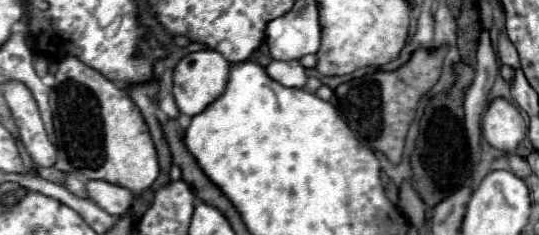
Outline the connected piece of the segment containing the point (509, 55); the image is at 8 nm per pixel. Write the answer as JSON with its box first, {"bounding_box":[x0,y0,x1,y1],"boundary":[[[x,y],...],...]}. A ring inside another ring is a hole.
{"bounding_box":[497,32,521,69],"boundary":[[[502,32],[499,35],[497,42],[497,52],[499,52],[500,60],[502,64],[509,65],[514,69],[521,68],[519,56],[515,46],[509,40],[506,32]]]}

